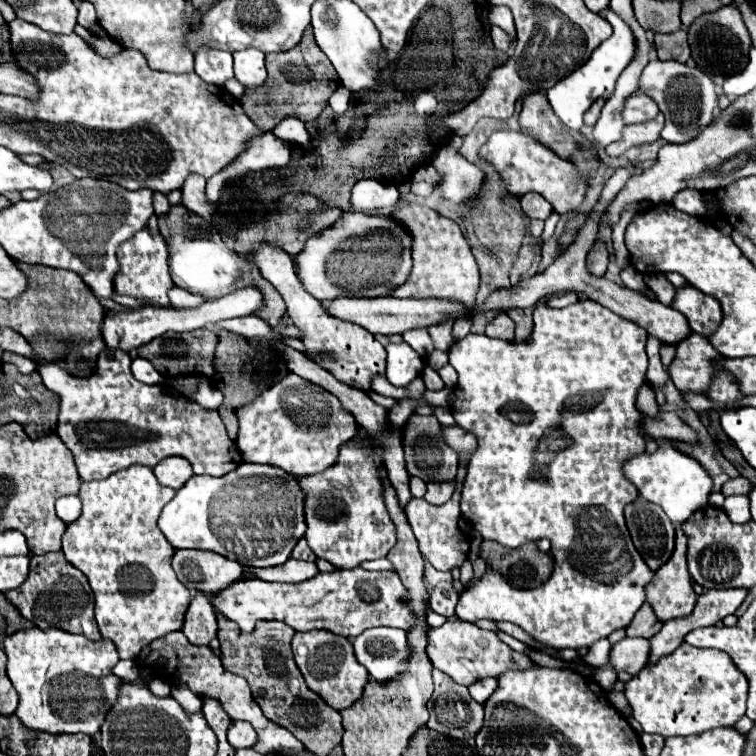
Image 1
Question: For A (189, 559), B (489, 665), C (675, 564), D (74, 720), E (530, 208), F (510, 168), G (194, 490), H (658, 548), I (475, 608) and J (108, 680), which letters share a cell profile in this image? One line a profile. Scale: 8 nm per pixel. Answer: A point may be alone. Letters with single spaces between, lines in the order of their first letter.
A
B
C
D J
E
F
G
H
I

